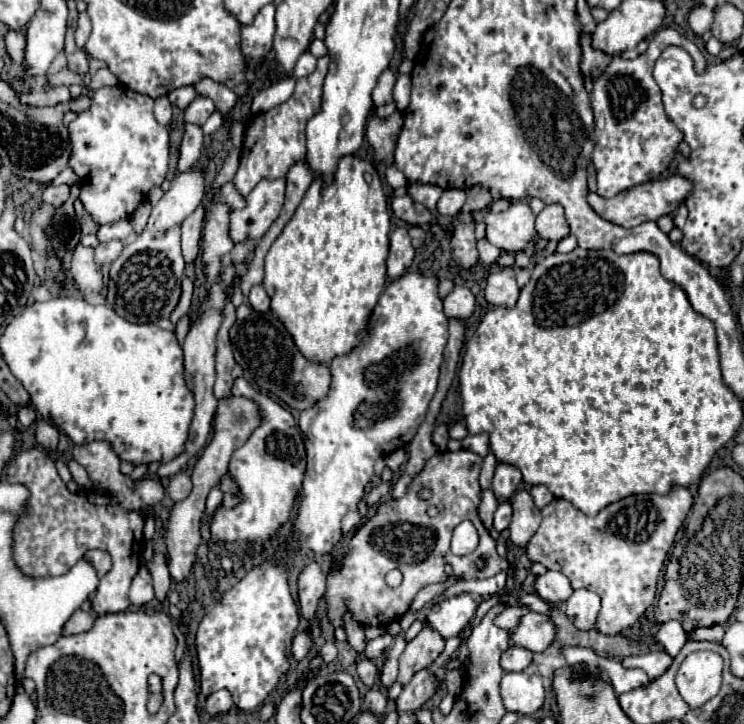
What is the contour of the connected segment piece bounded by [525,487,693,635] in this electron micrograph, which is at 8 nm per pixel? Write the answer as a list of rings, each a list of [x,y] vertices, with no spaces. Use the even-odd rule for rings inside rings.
[[[675,487],[669,495],[631,495],[617,503],[607,505],[595,517],[577,511],[565,499],[553,499],[553,503],[541,509],[543,521],[531,541],[525,545],[525,553],[531,561],[545,565],[547,569],[561,571],[573,589],[589,589],[601,597],[601,611],[597,617],[597,629],[603,635],[621,635],[631,629],[645,615],[645,609],[655,601],[657,581],[665,565],[665,557],[673,547],[675,535],[683,525],[691,509],[691,493],[685,487]]]

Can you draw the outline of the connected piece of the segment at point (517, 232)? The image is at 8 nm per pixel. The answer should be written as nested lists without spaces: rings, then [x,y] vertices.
[[[513,201],[503,213],[487,213],[487,239],[507,253],[519,253],[535,247],[535,215],[523,201]]]

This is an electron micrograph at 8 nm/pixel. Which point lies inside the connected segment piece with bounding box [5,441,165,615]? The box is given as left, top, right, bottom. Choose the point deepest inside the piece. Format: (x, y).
(59, 526)

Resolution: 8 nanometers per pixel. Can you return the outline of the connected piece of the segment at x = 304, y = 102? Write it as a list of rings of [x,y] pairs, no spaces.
[[[325,55],[317,61],[317,69],[311,75],[297,79],[295,91],[285,103],[261,115],[255,115],[249,121],[247,131],[245,131],[245,141],[241,147],[241,163],[233,177],[233,183],[239,193],[249,195],[249,191],[261,179],[285,177],[287,169],[305,157],[305,123],[309,121],[309,115],[313,115],[313,111],[321,107],[321,87],[323,87],[327,69],[329,69],[329,57]]]

